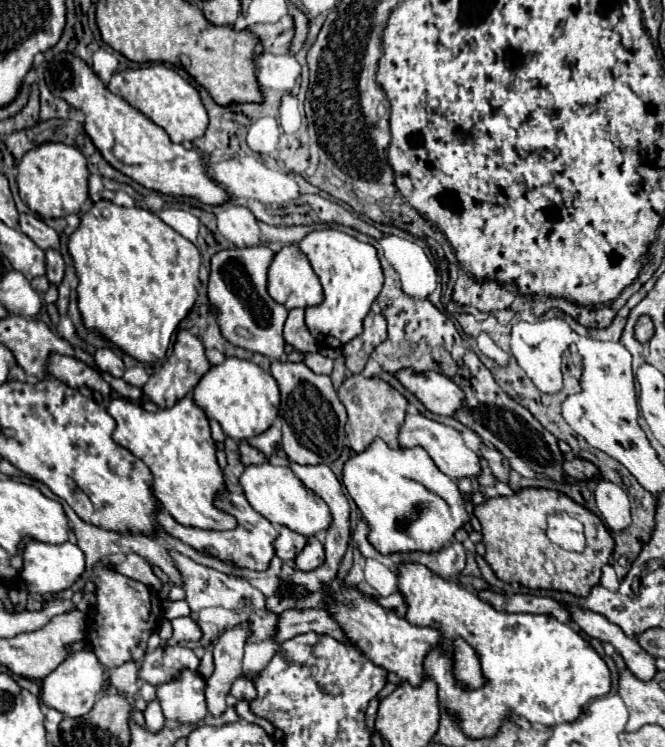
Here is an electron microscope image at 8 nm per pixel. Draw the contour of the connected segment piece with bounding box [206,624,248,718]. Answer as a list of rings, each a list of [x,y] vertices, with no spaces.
[[[238,624],[232,630],[224,632],[214,644],[214,674],[206,680],[206,702],[208,712],[218,718],[228,708],[230,686],[236,676],[242,672],[242,654],[246,646],[248,624]]]

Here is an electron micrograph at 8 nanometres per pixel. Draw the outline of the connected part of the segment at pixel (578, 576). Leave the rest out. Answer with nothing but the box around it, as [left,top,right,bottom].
[474,488,614,596]

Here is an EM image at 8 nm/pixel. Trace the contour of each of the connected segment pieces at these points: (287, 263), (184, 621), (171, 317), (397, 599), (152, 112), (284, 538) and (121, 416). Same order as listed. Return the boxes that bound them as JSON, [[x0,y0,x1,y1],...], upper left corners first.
[[268,244,324,310],[162,618,202,647],[68,200,198,362],[378,592,408,616],[108,63,208,142],[276,526,306,562],[108,396,236,530]]

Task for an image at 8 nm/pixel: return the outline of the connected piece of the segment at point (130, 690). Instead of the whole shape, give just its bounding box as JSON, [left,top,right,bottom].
[108,662,140,698]

